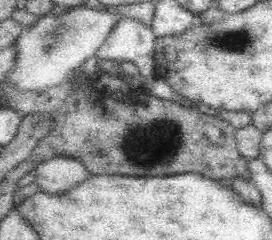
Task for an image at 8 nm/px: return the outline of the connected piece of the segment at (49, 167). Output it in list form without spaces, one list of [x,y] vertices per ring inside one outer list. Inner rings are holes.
[[[65,155],[50,156],[35,165],[35,182],[39,188],[56,193],[71,188],[90,172],[79,159]]]

